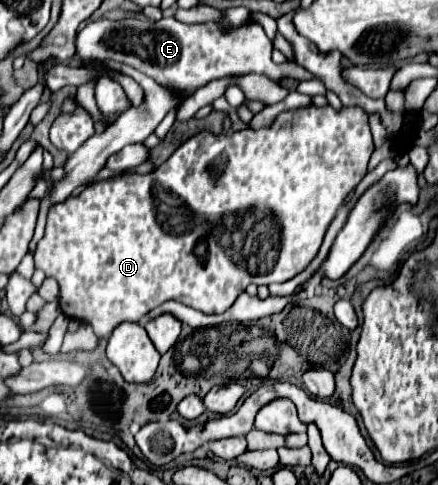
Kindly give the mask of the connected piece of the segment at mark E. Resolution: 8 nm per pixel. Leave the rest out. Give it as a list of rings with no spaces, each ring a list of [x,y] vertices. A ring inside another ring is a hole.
[[[173,17],[159,21],[101,19],[87,23],[77,35],[77,55],[83,61],[103,61],[109,57],[125,65],[131,65],[141,73],[153,77],[157,83],[181,93],[181,101],[189,97],[197,87],[203,87],[205,83],[227,75],[263,73],[273,81],[279,81],[281,77],[313,79],[313,75],[299,65],[275,65],[271,61],[271,51],[273,45],[259,23],[253,23],[253,27],[241,27],[241,31],[221,31],[221,27],[217,27],[217,23],[211,21],[187,25]]]

